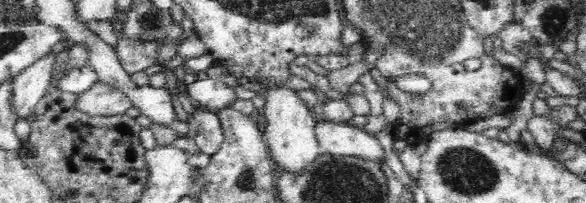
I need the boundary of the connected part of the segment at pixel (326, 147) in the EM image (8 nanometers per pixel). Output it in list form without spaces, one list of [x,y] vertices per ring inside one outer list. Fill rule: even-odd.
[[[325,120],[316,123],[315,134],[322,153],[368,160],[385,166],[387,154],[383,146],[375,134],[369,134],[363,128],[357,128],[349,123],[333,123]]]

